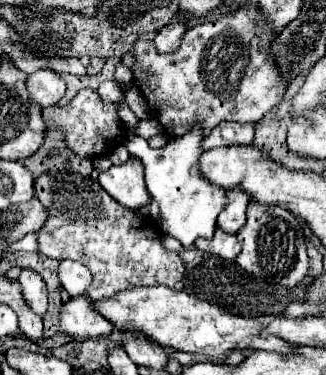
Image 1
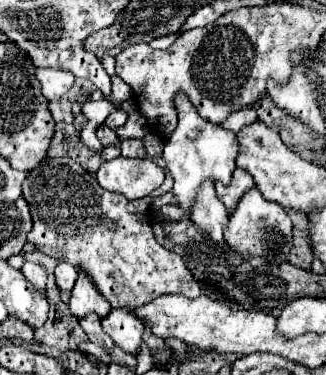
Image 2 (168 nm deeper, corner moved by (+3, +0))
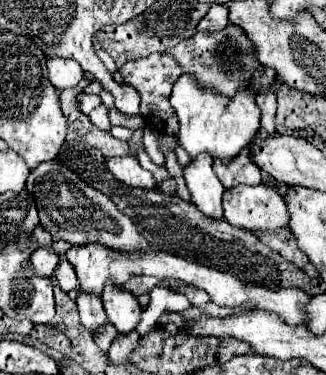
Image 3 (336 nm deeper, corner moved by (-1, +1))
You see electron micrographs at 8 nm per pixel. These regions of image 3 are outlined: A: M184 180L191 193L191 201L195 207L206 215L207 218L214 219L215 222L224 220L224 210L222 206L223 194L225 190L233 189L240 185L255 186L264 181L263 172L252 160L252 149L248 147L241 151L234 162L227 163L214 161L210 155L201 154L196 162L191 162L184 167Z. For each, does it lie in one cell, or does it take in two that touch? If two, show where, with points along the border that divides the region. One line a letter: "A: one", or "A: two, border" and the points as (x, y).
A: two, border (214, 161), (211, 164), (212, 171), (226, 189)

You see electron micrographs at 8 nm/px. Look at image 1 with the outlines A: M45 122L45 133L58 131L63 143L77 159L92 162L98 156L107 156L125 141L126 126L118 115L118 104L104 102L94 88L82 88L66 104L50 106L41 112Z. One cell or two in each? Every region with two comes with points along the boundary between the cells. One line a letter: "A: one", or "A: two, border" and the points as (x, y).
A: one

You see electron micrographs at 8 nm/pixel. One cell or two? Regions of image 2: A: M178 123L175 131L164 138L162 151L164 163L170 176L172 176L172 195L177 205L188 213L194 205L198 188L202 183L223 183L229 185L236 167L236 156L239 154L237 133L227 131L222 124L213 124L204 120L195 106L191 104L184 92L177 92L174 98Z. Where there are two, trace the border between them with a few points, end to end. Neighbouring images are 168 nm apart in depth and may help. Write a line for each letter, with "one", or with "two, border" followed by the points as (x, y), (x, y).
A: one

